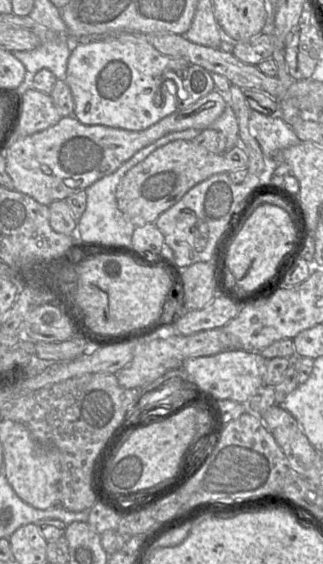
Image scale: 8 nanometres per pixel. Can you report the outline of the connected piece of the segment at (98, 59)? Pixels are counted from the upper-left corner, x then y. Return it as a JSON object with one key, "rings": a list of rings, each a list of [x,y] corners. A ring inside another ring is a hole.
{"rings":[[[108,37],[96,38],[94,40],[86,40],[86,41],[74,41],[74,44],[72,45],[71,54],[68,59],[67,72],[64,78],[65,82],[71,89],[72,96],[74,99],[75,107],[73,116],[75,116],[84,125],[90,125],[90,126],[103,125],[107,127],[125,129],[129,131],[146,130],[147,128],[159,122],[161,119],[171,115],[178,109],[177,92],[176,96],[171,93],[171,89],[169,89],[169,87],[165,85],[165,80],[169,80],[170,78],[163,79],[163,74],[166,71],[173,71],[177,73],[179,76],[181,76],[183,79],[184,72],[189,65],[190,64],[185,59],[171,58],[161,54],[147,41],[121,43],[116,38],[108,38]],[[158,94],[160,94],[162,97],[161,105],[156,104],[156,96]]]}

